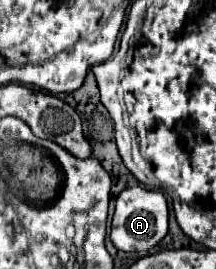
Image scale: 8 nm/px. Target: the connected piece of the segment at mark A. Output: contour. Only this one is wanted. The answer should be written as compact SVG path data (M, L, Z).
M140 185L124 189L116 197L116 211L112 217L110 239L120 251L136 251L144 253L160 243L160 239L168 233L168 205L160 191L150 191Z

